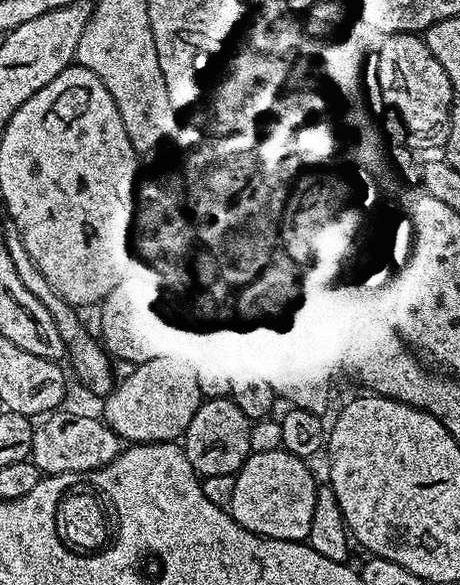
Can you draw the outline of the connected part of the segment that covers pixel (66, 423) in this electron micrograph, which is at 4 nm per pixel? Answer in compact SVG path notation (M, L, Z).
M65 409L49 414L44 423L32 432L32 463L44 475L87 476L90 471L108 467L122 450L122 440L112 432L103 418L92 415L71 415Z

